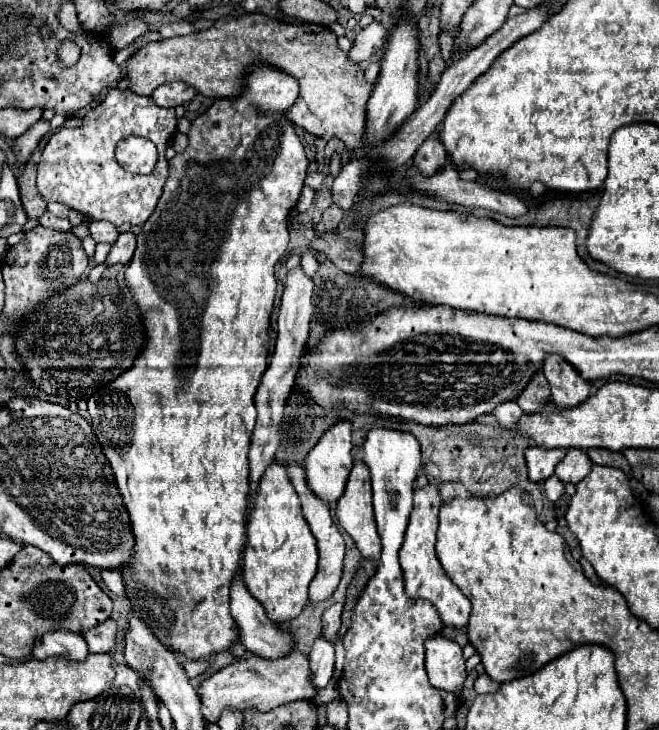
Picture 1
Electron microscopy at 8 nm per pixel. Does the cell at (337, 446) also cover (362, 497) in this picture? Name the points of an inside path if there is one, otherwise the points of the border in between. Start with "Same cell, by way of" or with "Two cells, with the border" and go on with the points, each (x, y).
Two cells, with the border (333, 507), (340, 500), (340, 497), (342, 497), (344, 491), (346, 490), (346, 485), (353, 467), (354, 460)

